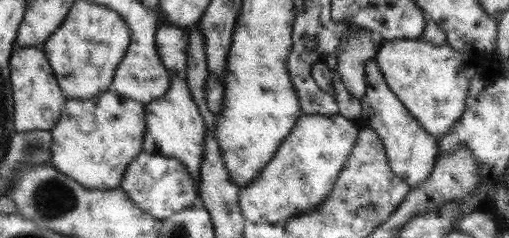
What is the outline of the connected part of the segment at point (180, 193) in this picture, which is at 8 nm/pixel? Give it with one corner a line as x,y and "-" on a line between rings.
144,150
127,165
120,187
141,212
160,221
191,207
199,199
196,182
180,160

